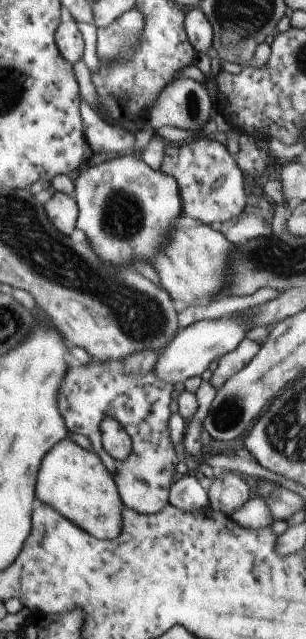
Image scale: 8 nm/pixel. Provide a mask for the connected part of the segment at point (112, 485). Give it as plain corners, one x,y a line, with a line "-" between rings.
69,436
57,442
44,456
35,487
37,502
52,506
58,514
63,514
64,518
94,538
106,540
120,536
125,506
112,474
104,468
95,452
82,448

